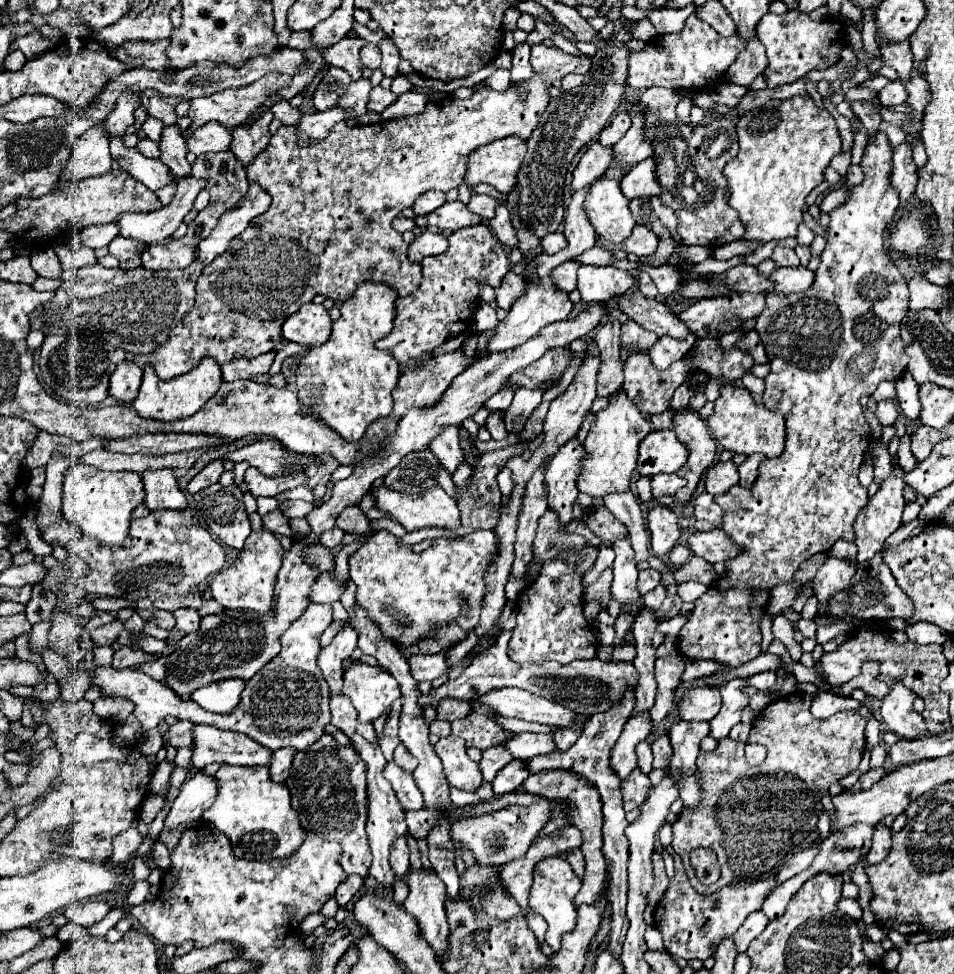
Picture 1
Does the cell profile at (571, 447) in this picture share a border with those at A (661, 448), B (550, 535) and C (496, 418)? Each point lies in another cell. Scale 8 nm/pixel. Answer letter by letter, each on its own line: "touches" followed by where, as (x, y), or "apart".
A: apart
B: touches (557, 516)
C: apart

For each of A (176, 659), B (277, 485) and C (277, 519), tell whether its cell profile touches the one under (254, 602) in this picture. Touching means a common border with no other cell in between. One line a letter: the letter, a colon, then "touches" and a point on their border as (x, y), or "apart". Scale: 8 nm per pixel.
A: touches (273, 594)
B: apart
C: touches (269, 531)

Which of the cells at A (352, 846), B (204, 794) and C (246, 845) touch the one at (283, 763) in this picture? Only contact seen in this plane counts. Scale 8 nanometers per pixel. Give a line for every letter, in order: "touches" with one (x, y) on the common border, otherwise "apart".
A: touches (290, 768)
B: apart
C: touches (273, 779)

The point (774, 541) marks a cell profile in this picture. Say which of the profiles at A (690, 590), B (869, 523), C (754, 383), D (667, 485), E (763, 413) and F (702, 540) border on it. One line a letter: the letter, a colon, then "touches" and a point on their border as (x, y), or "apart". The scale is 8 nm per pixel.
A: touches (702, 594)
B: touches (856, 518)
C: touches (764, 391)
D: apart
E: touches (785, 429)
F: touches (735, 542)

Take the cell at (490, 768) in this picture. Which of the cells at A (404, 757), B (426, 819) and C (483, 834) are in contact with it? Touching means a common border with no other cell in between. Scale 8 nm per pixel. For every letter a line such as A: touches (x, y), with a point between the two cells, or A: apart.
A: apart
B: apart
C: apart

